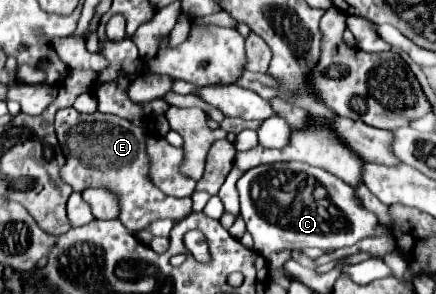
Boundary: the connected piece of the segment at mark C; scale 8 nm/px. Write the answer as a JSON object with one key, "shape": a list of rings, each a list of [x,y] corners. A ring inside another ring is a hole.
{"shape":[[[272,163],[272,165],[260,165],[250,171],[246,171],[238,183],[240,193],[240,215],[246,221],[248,233],[254,237],[254,249],[268,257],[274,251],[300,251],[306,247],[320,247],[320,249],[340,249],[356,245],[358,241],[366,237],[374,237],[374,231],[378,227],[376,213],[368,211],[356,191],[344,183],[340,177],[334,177],[332,173],[312,167],[306,163]]]}

